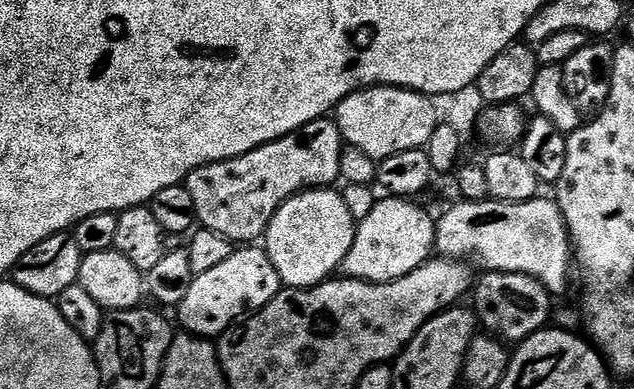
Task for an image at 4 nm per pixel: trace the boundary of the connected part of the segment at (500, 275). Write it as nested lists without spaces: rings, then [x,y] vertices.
[[[514,272],[482,273],[474,285],[471,300],[472,296],[471,306],[478,323],[488,333],[496,334],[511,344],[518,344],[537,331],[542,331],[548,325],[553,312],[552,293],[530,275]]]

